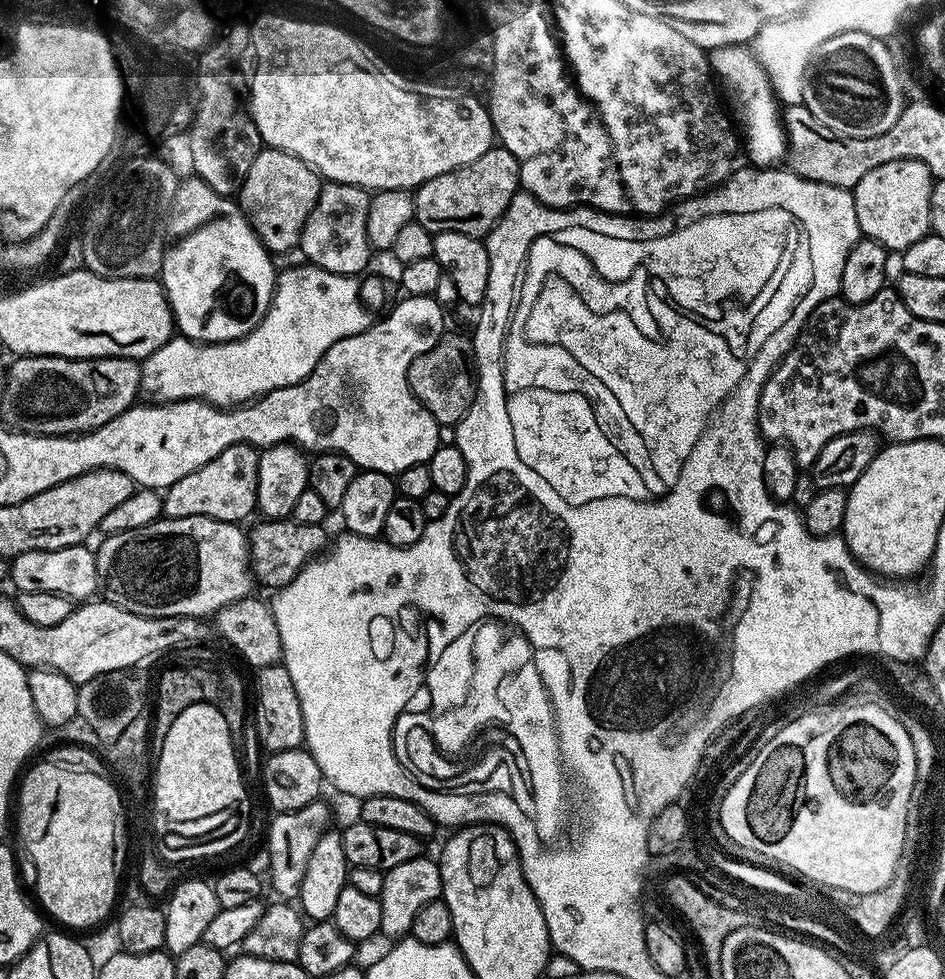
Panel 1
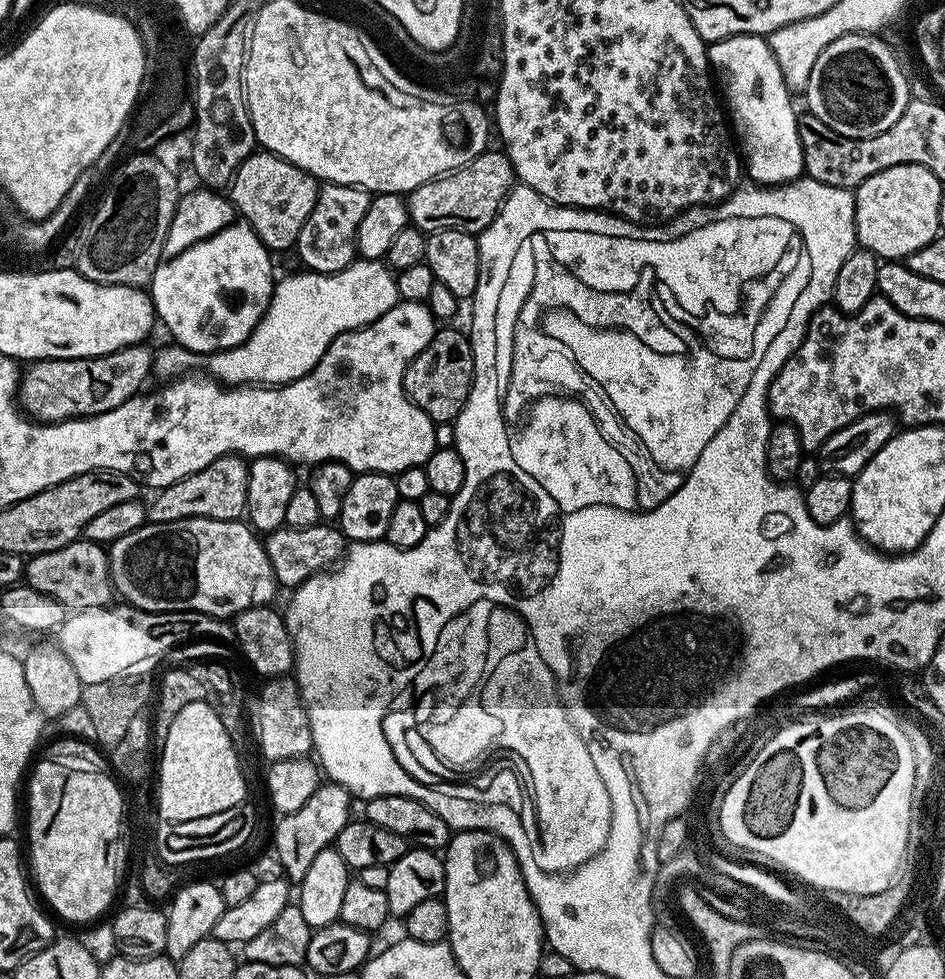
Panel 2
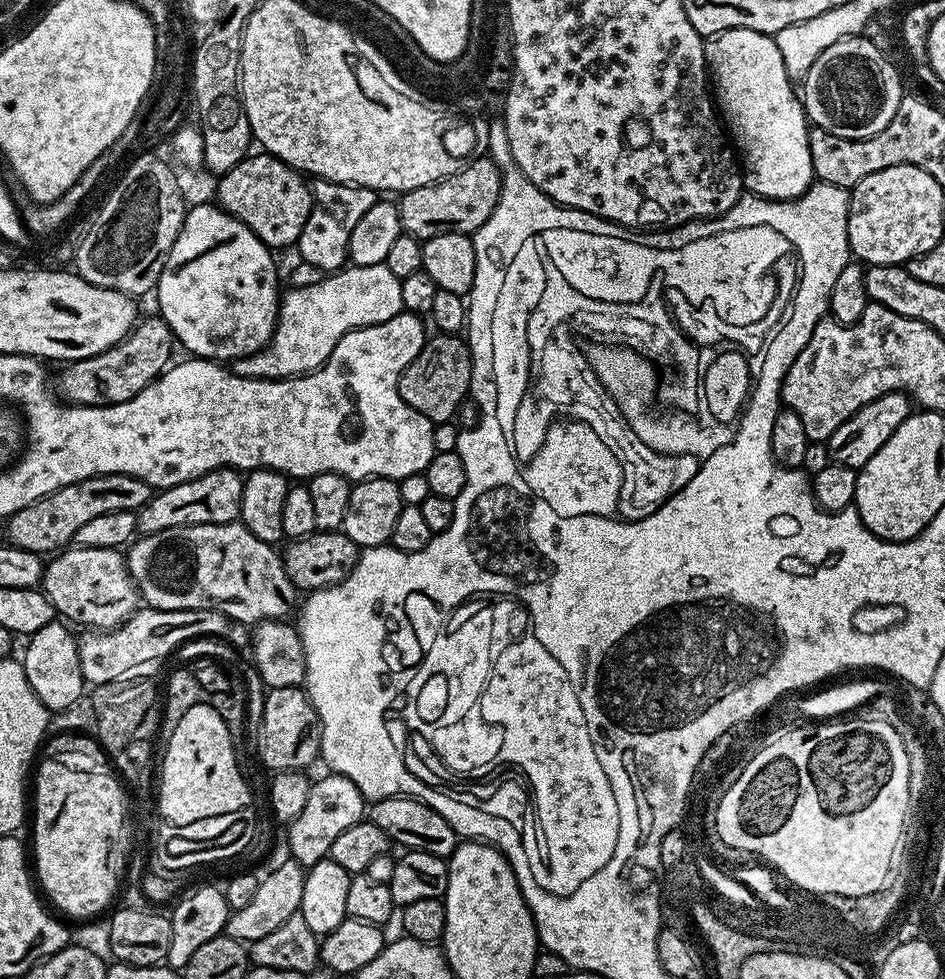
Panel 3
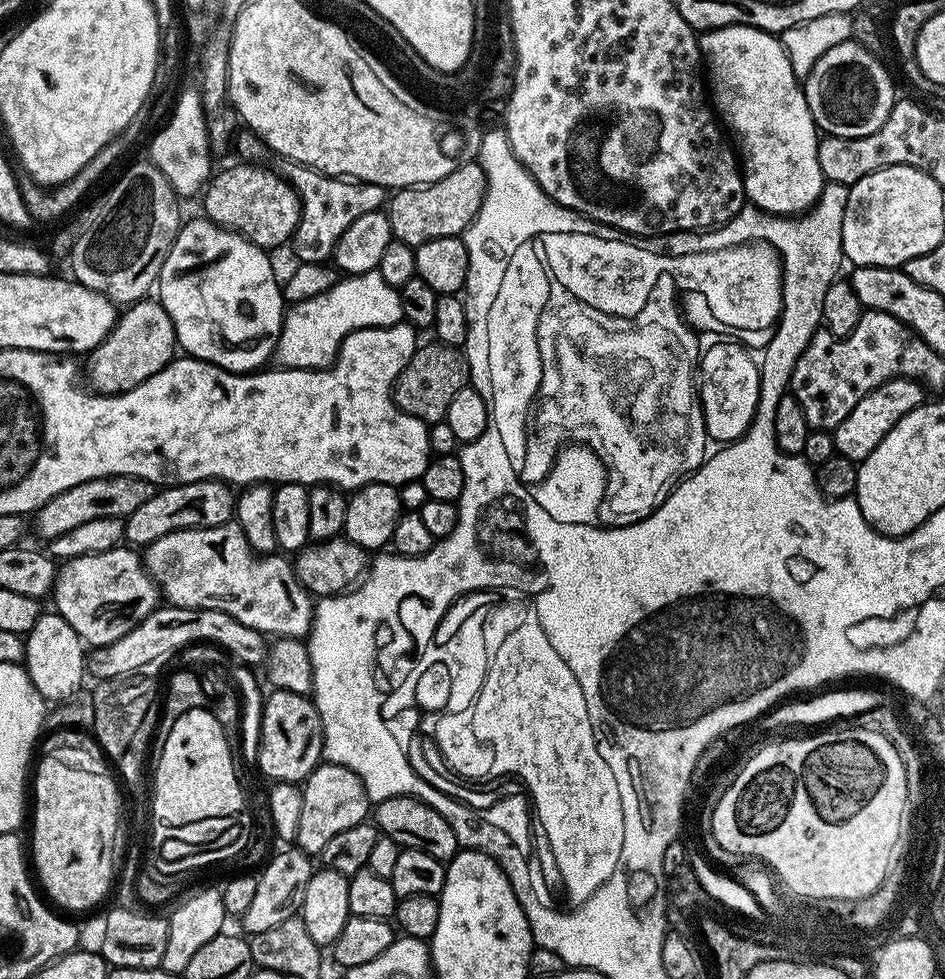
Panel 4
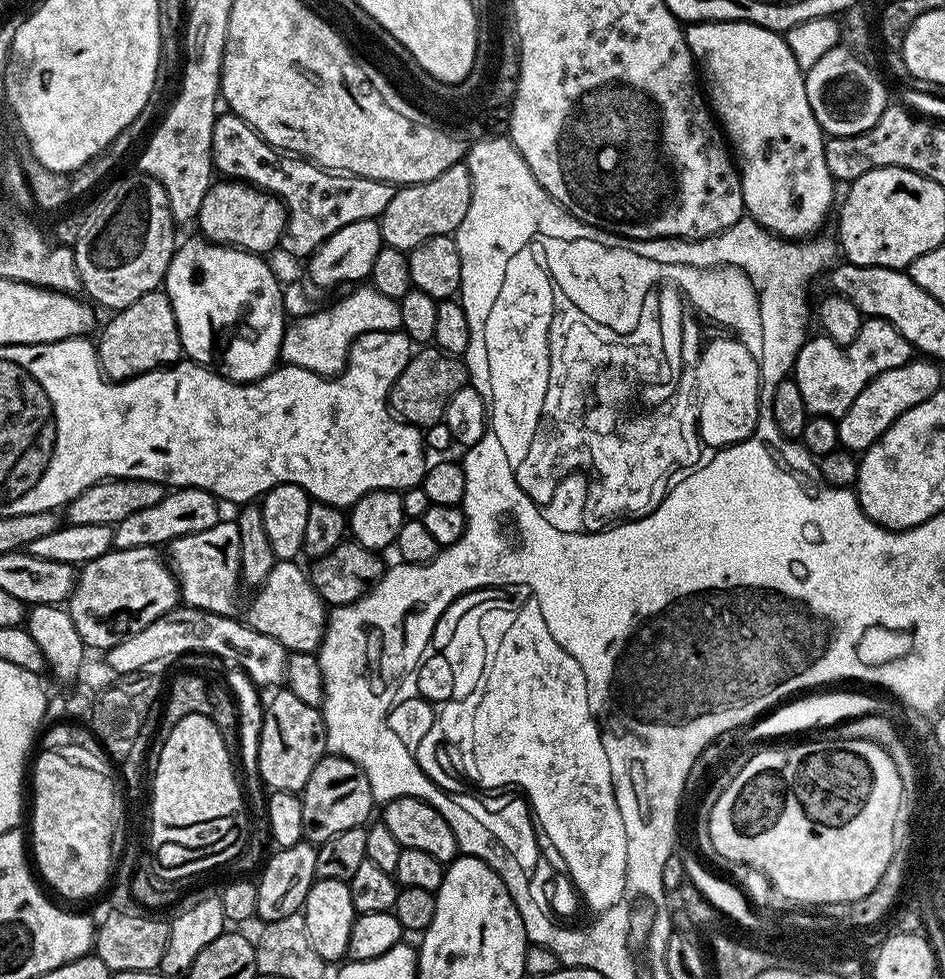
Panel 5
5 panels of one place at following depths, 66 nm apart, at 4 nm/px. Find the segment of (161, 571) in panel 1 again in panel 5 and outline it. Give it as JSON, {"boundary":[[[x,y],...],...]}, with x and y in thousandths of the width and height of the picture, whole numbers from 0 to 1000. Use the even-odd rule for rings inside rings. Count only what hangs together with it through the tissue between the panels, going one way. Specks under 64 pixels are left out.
{"boundary":[[[234,531],[226,538],[216,542],[206,543],[203,546],[193,546],[184,551],[176,562],[178,578],[187,594],[187,602],[192,614],[203,621],[214,622],[216,625],[235,626],[244,628],[248,617],[250,599],[254,597],[254,575],[255,575],[255,543],[251,532],[240,533]],[[293,572],[288,577],[286,586],[274,598],[275,606],[262,621],[260,635],[269,644],[293,654],[306,667],[333,667],[343,654],[345,618],[332,603],[327,585],[315,577],[313,572]]]}

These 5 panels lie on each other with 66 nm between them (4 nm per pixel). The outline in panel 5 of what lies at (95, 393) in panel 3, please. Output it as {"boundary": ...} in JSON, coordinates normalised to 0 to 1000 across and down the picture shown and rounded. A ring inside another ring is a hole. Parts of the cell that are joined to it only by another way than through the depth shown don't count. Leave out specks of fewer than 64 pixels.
{"boundary":[[[166,296],[150,300],[146,308],[138,308],[138,313],[120,318],[115,323],[119,324],[104,346],[106,379],[113,387],[120,390],[137,388],[167,376],[177,376],[192,367],[190,338],[177,298]]]}

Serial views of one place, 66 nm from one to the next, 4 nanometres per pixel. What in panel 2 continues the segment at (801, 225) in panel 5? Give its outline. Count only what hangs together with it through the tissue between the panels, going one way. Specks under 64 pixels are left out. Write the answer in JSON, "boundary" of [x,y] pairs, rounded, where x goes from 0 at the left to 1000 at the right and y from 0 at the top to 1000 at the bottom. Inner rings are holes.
{"boundary":[[[774,37],[752,42],[747,52],[752,77],[764,91],[764,102],[785,156],[790,183],[805,190],[835,188],[837,184],[848,183],[852,174],[842,124],[844,111],[838,107],[839,95],[828,80],[828,72],[823,72],[823,63],[812,40]]]}

